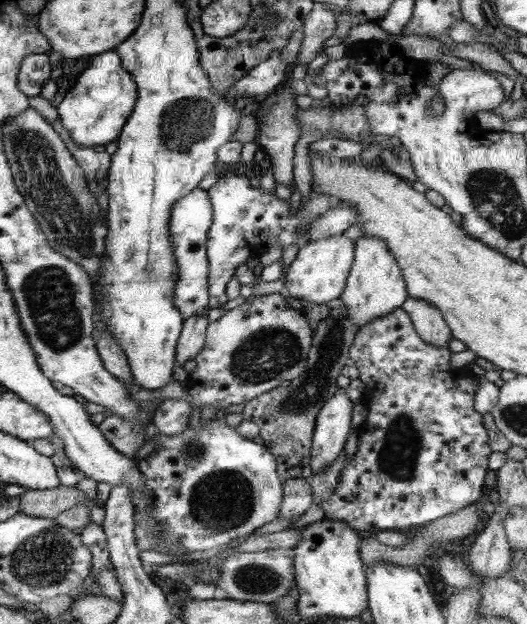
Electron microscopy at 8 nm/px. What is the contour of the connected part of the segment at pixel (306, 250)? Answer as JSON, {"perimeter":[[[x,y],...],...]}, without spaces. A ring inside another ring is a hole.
{"perimeter":[[[344,234],[307,241],[300,246],[296,258],[286,271],[285,285],[290,297],[300,299],[303,303],[333,304],[344,292],[354,256],[355,241]]]}

